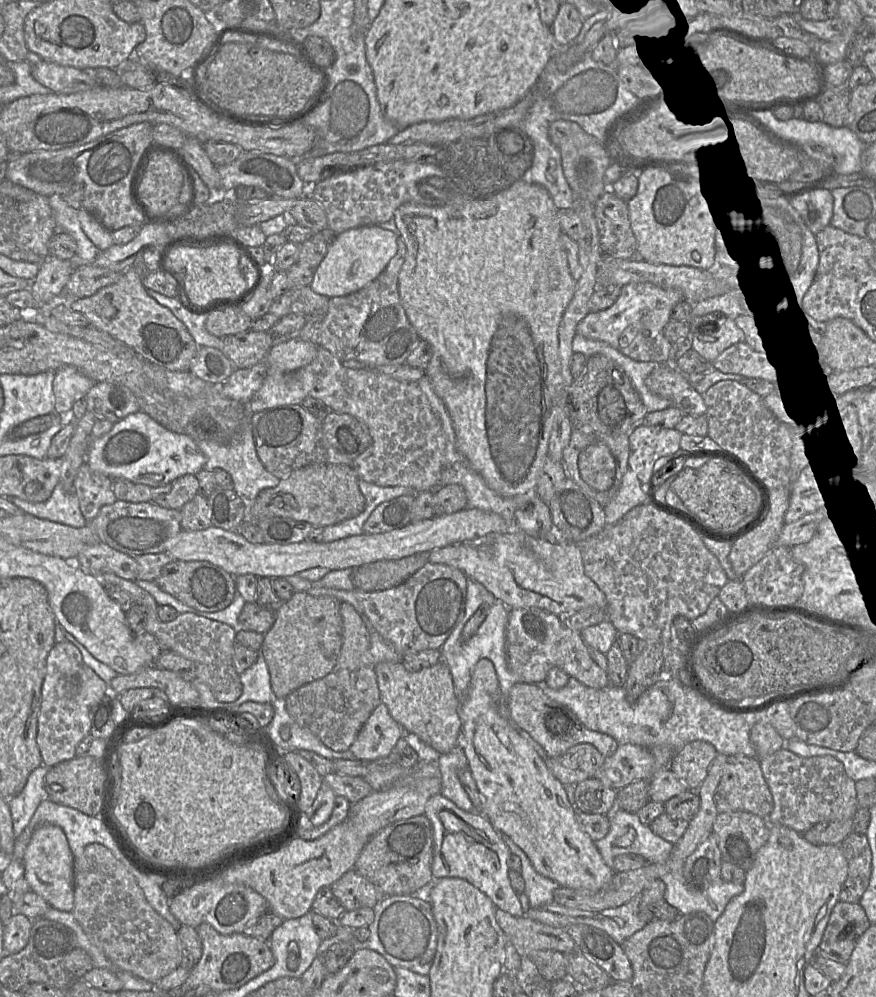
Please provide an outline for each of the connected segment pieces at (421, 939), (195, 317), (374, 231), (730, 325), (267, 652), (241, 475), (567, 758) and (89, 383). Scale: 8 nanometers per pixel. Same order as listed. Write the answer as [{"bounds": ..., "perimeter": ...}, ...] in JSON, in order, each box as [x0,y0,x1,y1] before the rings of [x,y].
[{"bounds":[318,894,438,976],"perimeter":[[[424,894],[385,896],[373,908],[375,918],[369,925],[370,936],[365,942],[353,938],[351,928],[338,924],[335,936],[323,939],[318,954],[324,956],[333,944],[351,941],[355,950],[370,949],[381,954],[393,967],[402,967],[420,975],[428,976],[438,943],[437,924],[432,905]]]},{"bounds":[145,288,223,351],"perimeter":[[[148,288],[145,290],[148,296],[171,310],[173,315],[186,326],[198,346],[216,348],[222,351],[223,338],[216,337],[206,330],[207,314],[191,313],[180,304],[177,298],[166,297]]]},{"bounds":[311,225,397,298],"perimeter":[[[379,225],[353,228],[331,237],[327,254],[315,269],[311,289],[328,298],[346,296],[375,280],[396,255],[397,236]]]},{"bounds":[691,318,741,363],"perimeter":[[[726,318],[725,322],[714,333],[691,334],[692,349],[709,363],[713,362],[724,350],[741,342],[741,331],[735,321]]]},{"bounds":[261,591,343,698],"perimeter":[[[296,591],[291,599],[282,601],[278,606],[276,621],[264,634],[261,647],[276,697],[285,698],[294,690],[325,677],[333,670],[343,643],[341,603],[332,596],[316,597],[308,592]]]},{"bounds":[196,417,280,502],"perimeter":[[[248,417],[236,435],[226,443],[214,441],[196,441],[199,450],[206,456],[207,461],[203,470],[214,472],[221,469],[230,474],[233,490],[246,502],[252,502],[263,489],[276,487],[280,479],[266,470],[260,461],[255,447],[250,418]]]},{"bounds":[544,743,605,785],"perimeter":[[[581,743],[561,756],[548,756],[544,763],[563,785],[576,785],[586,779],[595,778],[604,760],[605,757],[593,745]]]},{"bounds":[53,366,95,417],"perimeter":[[[73,366],[55,372],[53,380],[54,412],[69,417],[73,404],[86,397],[95,382]]]}]

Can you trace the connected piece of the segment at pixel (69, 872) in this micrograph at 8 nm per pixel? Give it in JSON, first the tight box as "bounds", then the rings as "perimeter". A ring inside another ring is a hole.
{"bounds":[23,824,74,912],"perimeter":[[[44,824],[32,834],[23,857],[24,876],[30,890],[43,897],[51,907],[72,912],[74,907],[74,856],[64,831]]]}

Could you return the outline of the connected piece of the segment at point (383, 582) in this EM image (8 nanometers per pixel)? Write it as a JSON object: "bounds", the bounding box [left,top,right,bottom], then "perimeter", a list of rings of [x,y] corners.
{"bounds":[351,552,429,592],"perimeter":[[[429,552],[416,553],[398,560],[380,560],[362,566],[353,567],[354,569],[351,578],[357,589],[366,592],[387,590],[405,582],[428,562]]]}

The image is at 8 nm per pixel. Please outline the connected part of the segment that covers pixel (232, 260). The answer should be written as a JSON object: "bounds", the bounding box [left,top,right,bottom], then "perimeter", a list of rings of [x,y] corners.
{"bounds":[167,244,247,306],"perimeter":[[[229,244],[209,248],[176,247],[170,251],[167,263],[183,281],[186,294],[197,306],[205,306],[216,299],[240,297],[247,287],[239,268],[239,252]]]}

